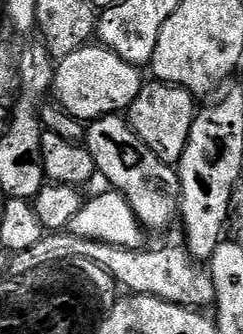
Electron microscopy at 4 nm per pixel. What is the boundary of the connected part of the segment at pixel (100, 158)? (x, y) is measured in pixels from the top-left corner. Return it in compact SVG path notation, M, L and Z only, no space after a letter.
M122 115L97 117L85 126L86 150L92 155L95 170L111 181L113 188L125 195L138 221L150 231L166 229L180 217L182 204L182 188L178 178L178 170L173 164L161 161L132 131L129 120Z

